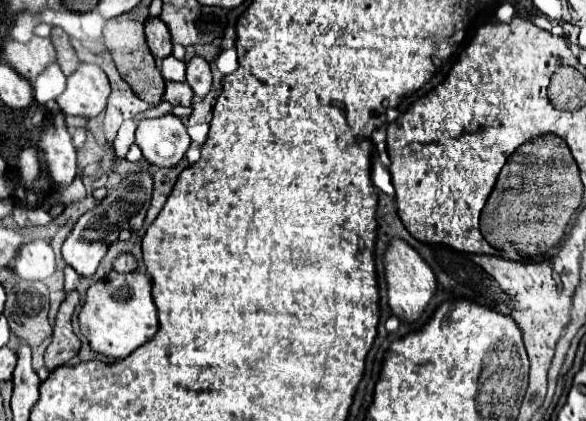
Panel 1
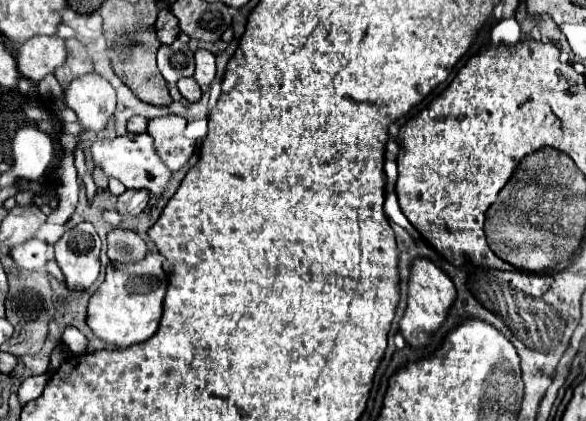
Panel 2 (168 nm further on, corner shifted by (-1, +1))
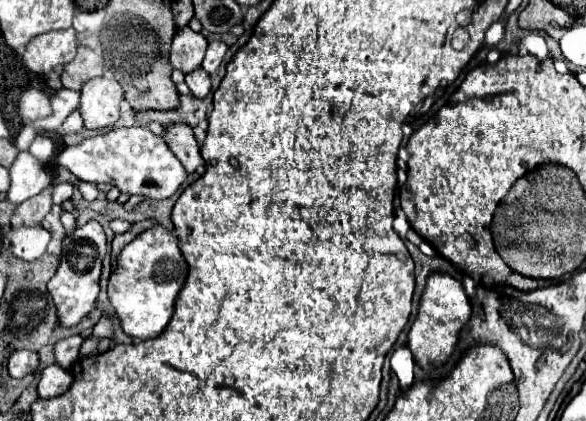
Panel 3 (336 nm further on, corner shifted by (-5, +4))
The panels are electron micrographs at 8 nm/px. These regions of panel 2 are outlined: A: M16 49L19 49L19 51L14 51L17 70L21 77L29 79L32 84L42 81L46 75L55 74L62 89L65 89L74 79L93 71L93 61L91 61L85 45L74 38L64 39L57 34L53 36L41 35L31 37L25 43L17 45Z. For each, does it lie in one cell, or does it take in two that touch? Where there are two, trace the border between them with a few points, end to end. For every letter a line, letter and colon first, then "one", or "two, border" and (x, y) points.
A: two, border (66, 39), (66, 58), (54, 73)

